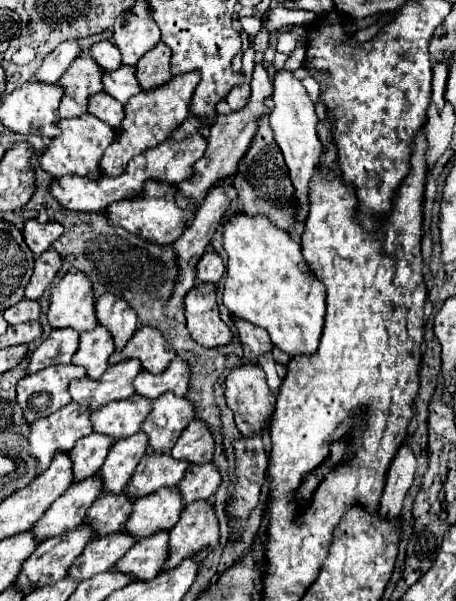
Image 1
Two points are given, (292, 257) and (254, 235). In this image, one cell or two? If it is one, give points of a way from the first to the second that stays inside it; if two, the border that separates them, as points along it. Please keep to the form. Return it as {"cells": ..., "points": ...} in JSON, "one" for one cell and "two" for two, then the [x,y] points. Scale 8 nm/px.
{"cells":"one","points":[[292,253],[273,243]]}

